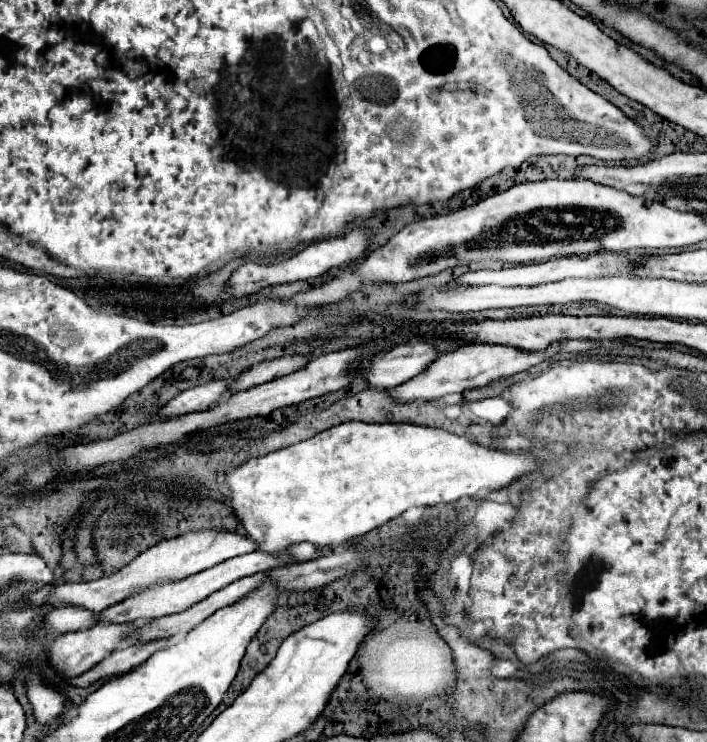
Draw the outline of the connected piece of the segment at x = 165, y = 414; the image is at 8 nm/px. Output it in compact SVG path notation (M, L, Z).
M233 377L187 389L183 393L179 393L177 397L173 397L169 403L165 403L165 407L161 407L157 417L171 419L171 417L181 417L181 415L195 413L195 411L205 411L207 407L217 403L227 393L231 381L233 381Z

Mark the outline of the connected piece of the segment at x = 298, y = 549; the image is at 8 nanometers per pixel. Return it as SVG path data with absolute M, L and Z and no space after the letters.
M299 543L299 545L293 545L289 547L289 553L287 553L295 563L301 563L301 561L309 561L309 559L317 559L321 557L321 553L311 545L311 543Z

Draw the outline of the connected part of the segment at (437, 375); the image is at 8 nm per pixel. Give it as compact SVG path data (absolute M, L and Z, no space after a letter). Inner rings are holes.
M571 339L565 343L553 343L549 349L545 351L537 351L537 353L525 353L521 349L515 347L507 347L507 345L489 345L489 343L475 343L475 345L465 345L459 347L457 351L451 353L443 353L441 359L437 359L435 363L431 363L421 375L417 375L415 379L409 379L397 387L387 389L385 393L397 401L397 403L411 403L411 401L433 401L433 399L441 399L447 393L463 393L467 389L475 389L475 387L483 387L495 379L501 377L511 377L517 375L521 371L527 371L529 367L537 365L539 361L555 355L557 351L587 351L593 347L615 347L617 341L583 341L583 339Z

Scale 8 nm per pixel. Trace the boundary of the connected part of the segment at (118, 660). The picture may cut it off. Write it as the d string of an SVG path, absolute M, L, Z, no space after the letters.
M161 639L161 641L151 641L151 643L137 643L133 647L127 649L119 649L113 651L107 659L103 659L101 663L97 663L93 669L89 669L87 673L69 679L69 685L75 687L89 687L91 683L99 681L99 679L111 679L115 675L123 675L127 671L133 671L135 667L139 667L141 663L145 663L155 651L163 649L169 645L169 639Z

